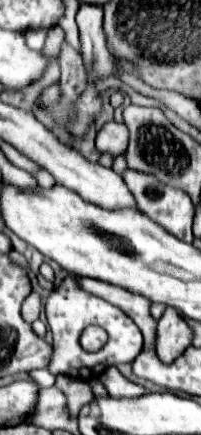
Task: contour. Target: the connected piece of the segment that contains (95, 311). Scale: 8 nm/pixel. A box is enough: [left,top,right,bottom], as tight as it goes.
[45,274,143,380]

